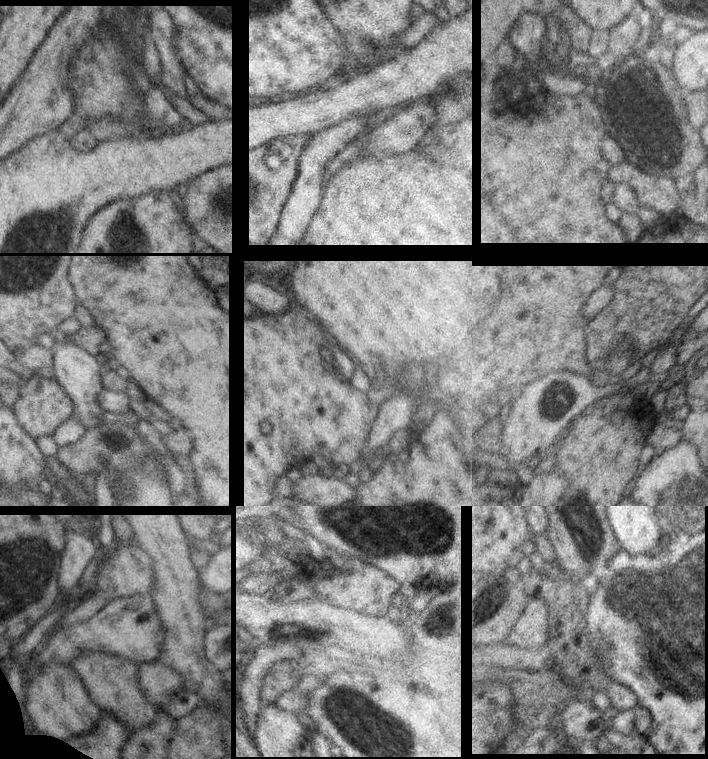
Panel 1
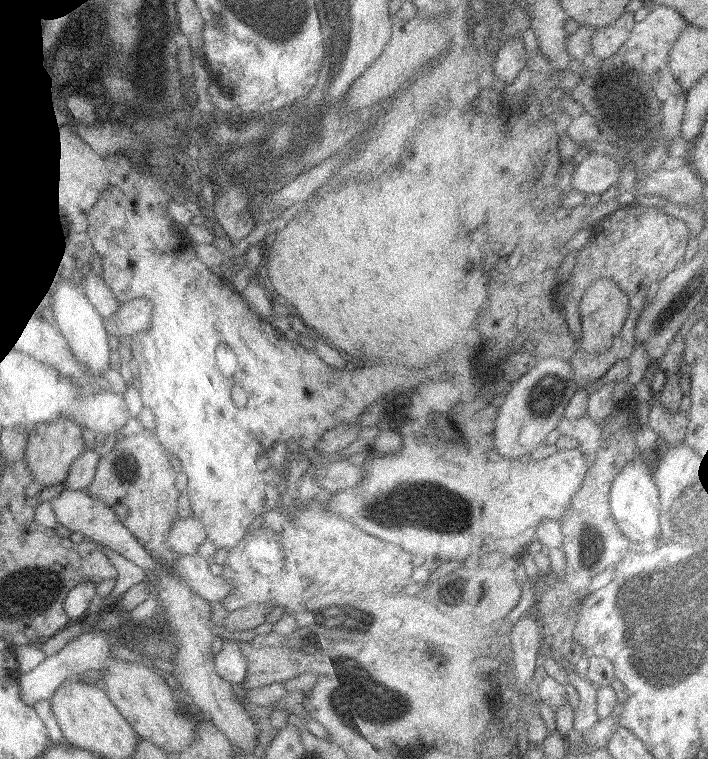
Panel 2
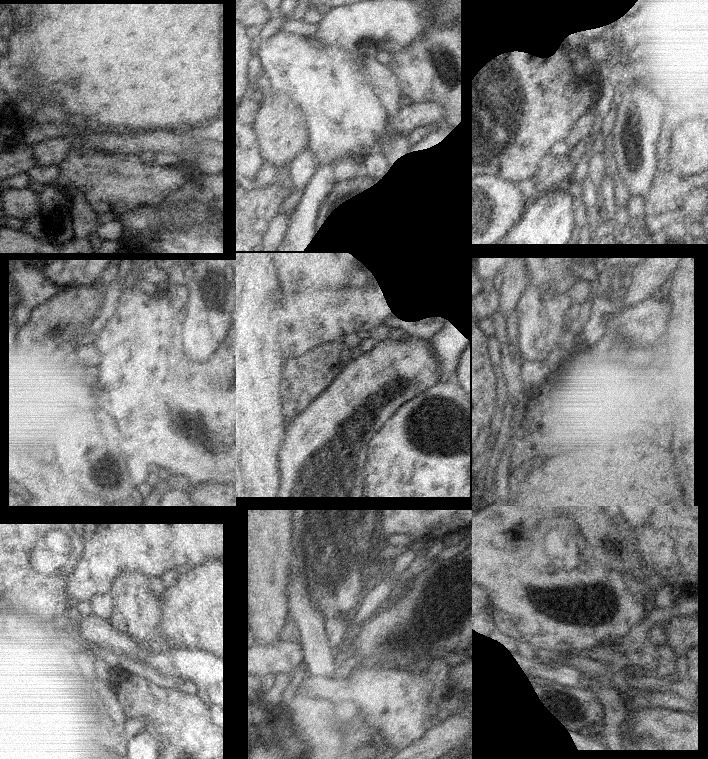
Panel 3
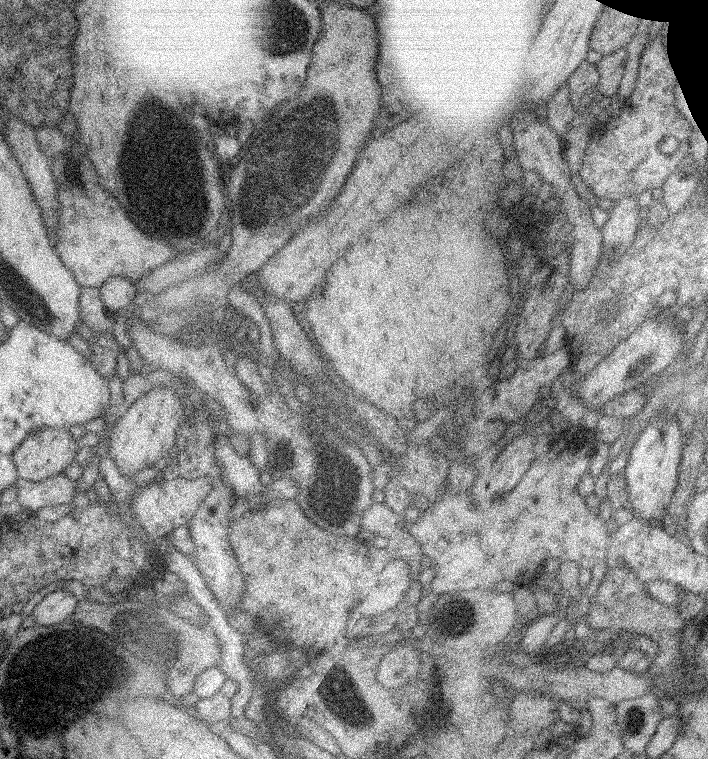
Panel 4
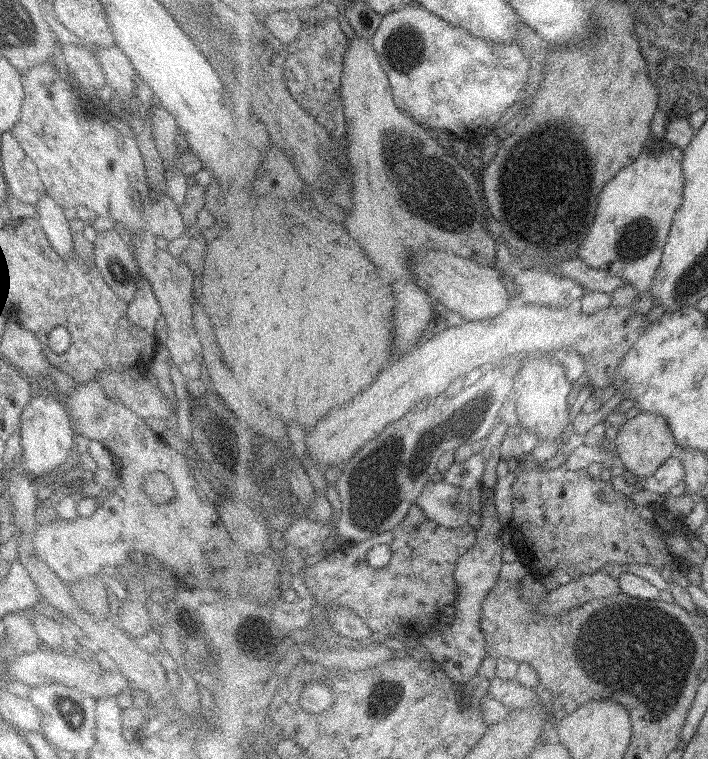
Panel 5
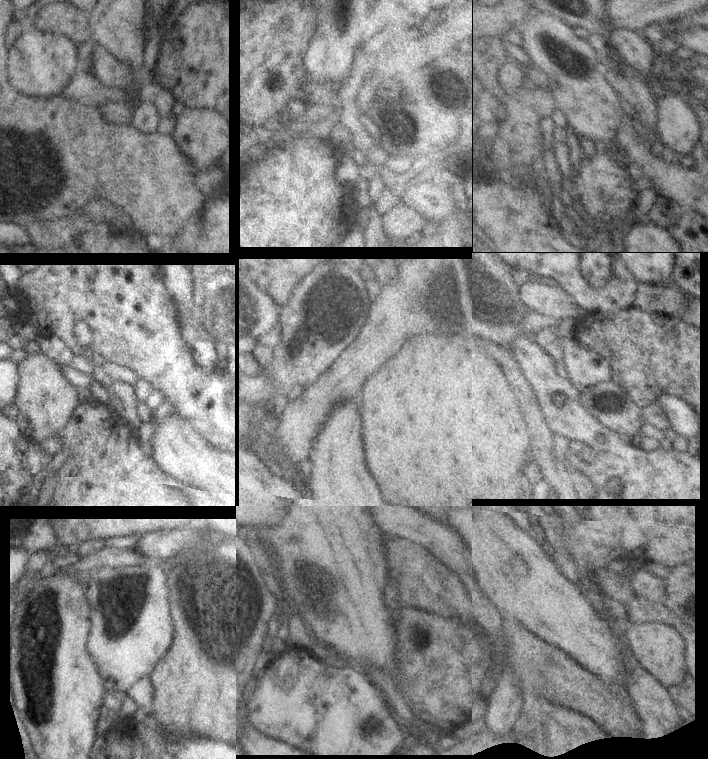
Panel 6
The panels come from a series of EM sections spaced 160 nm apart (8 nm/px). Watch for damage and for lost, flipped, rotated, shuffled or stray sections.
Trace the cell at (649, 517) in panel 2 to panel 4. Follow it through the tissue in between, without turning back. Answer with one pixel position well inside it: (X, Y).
(653, 471)

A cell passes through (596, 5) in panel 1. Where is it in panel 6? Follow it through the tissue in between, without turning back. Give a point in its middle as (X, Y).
(661, 648)

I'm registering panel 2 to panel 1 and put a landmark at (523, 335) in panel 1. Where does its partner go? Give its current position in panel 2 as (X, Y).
(518, 316)

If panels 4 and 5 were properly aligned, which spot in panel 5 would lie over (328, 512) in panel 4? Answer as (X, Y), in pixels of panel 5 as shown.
(383, 515)

